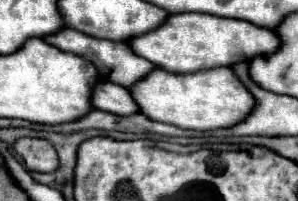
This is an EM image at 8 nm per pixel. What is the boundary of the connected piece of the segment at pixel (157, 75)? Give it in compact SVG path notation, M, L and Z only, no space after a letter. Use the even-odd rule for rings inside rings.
M218 67L216 71L200 71L200 75L174 75L164 69L156 69L136 91L132 91L136 103L140 103L140 113L154 121L170 123L182 129L210 131L224 129L242 123L256 107L254 95L240 83L230 67Z

